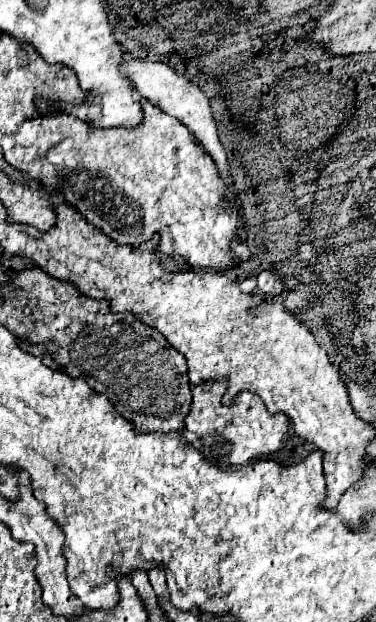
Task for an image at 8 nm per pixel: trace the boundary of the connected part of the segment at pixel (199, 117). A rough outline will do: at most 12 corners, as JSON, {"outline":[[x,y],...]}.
{"outline":[[124,63],[152,103],[180,119],[230,179],[210,103],[164,63]]}

